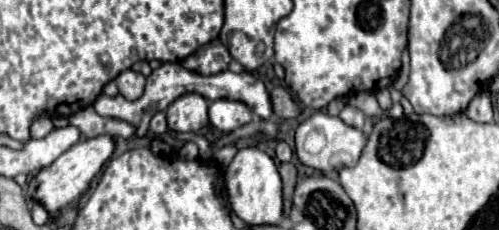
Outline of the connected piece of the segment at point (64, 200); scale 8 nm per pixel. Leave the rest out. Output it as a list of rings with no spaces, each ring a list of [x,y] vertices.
[[[97,135],[91,139],[81,139],[77,145],[73,145],[69,151],[65,151],[53,165],[41,169],[29,183],[29,199],[43,203],[43,207],[53,213],[71,201],[75,201],[79,195],[85,193],[93,177],[103,169],[103,165],[111,159],[117,143],[113,135]]]

